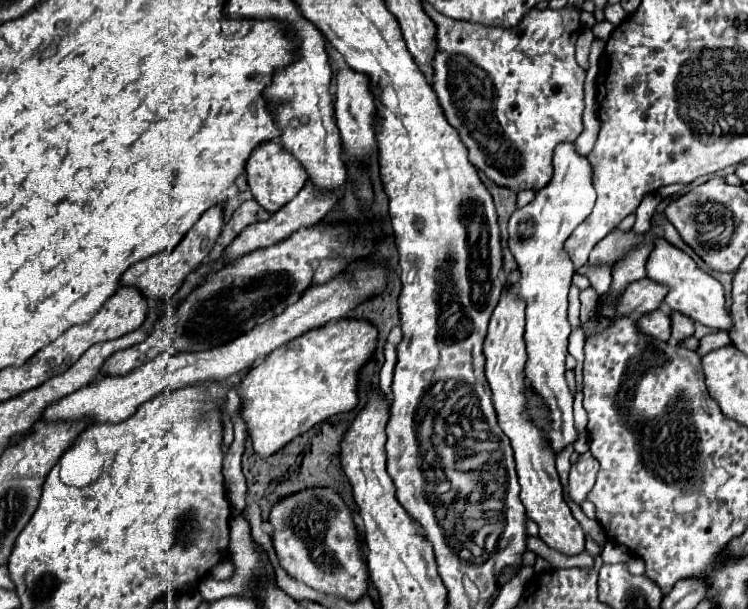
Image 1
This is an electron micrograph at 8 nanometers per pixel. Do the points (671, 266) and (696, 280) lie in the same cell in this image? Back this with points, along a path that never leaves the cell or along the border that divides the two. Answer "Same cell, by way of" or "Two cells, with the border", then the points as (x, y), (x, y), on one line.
Same cell, by way of (679, 272)

